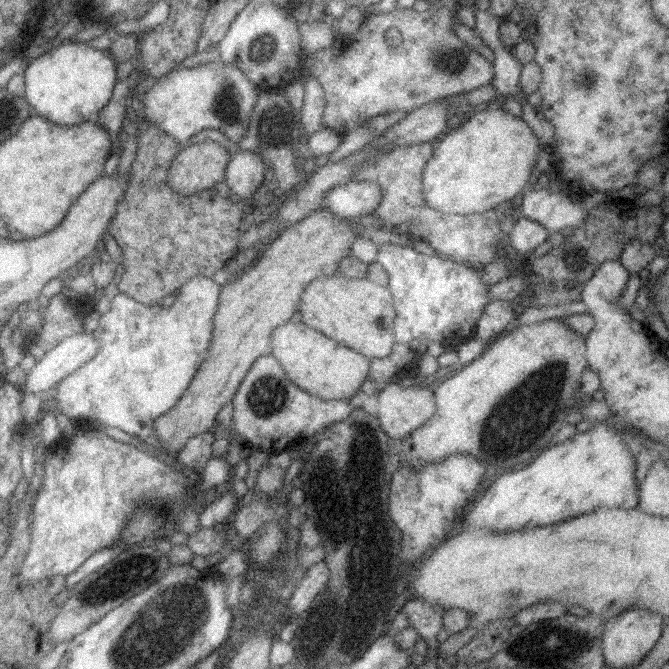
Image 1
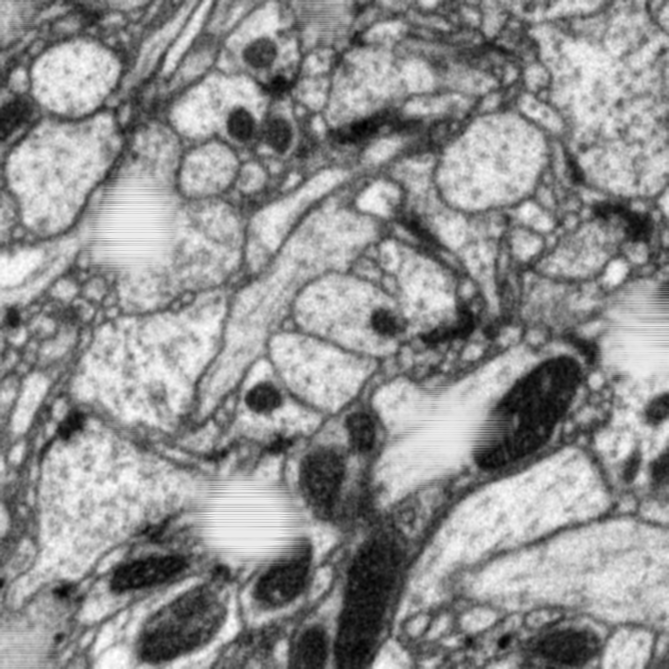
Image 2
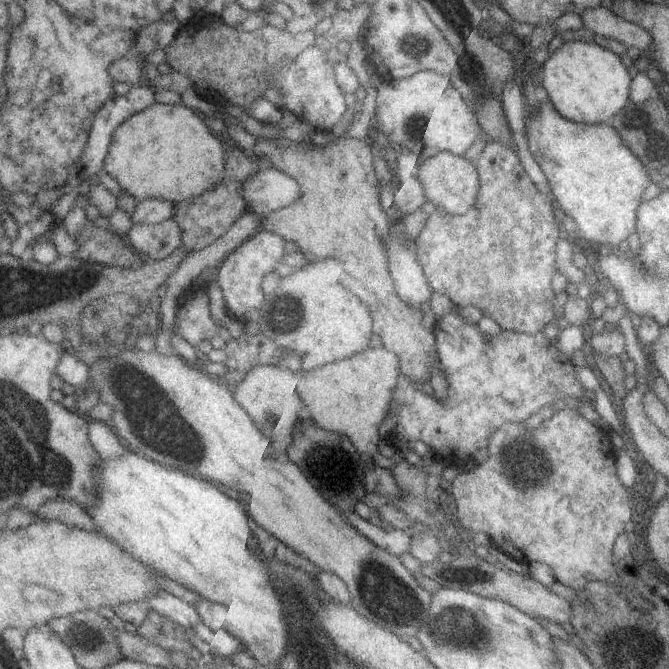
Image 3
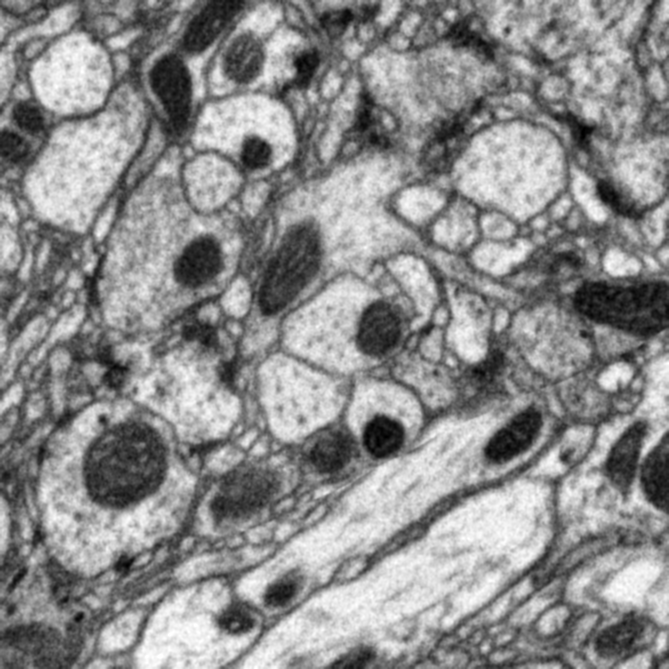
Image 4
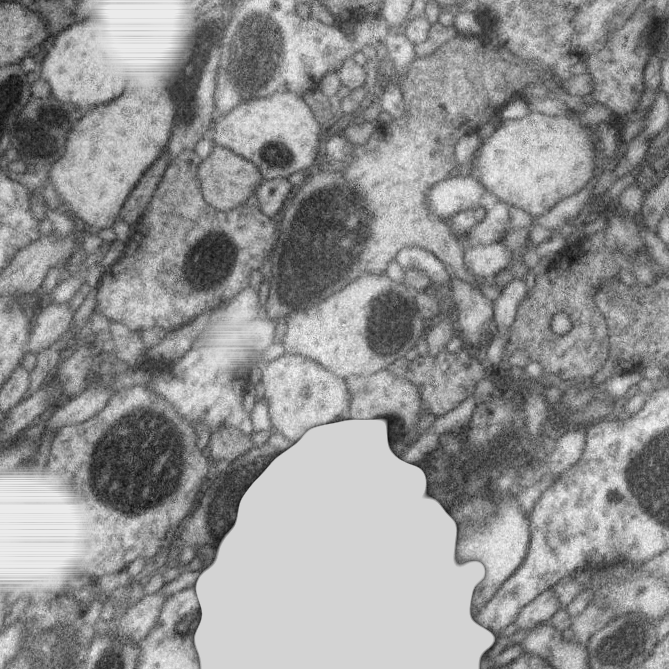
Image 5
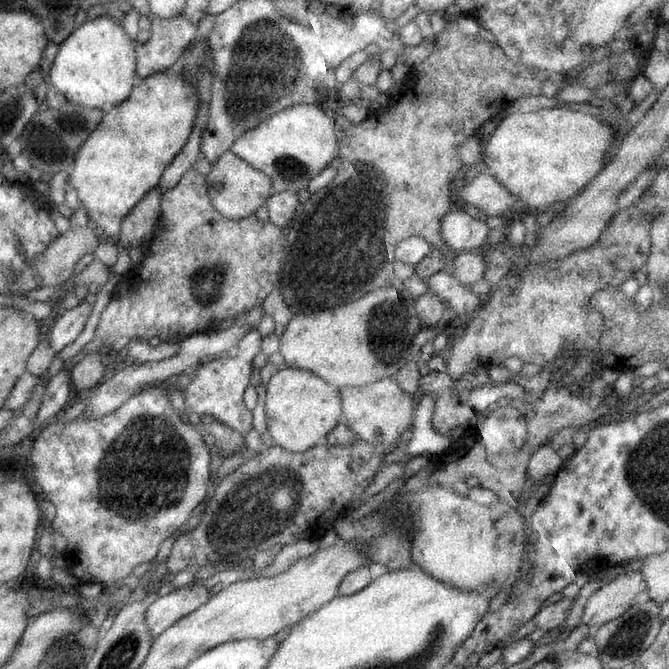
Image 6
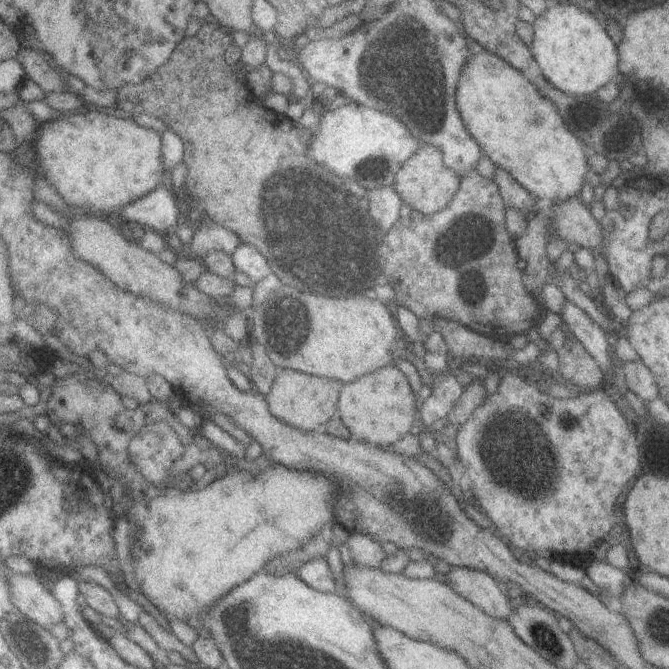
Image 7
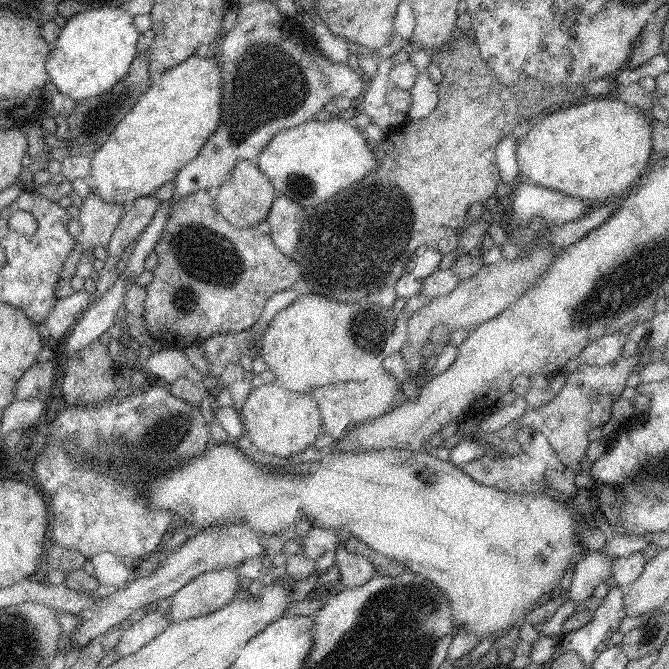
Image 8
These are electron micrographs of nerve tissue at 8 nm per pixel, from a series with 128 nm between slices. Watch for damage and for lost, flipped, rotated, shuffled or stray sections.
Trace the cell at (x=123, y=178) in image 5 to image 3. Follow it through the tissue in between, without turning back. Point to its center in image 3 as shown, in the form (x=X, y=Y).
(x=596, y=181)

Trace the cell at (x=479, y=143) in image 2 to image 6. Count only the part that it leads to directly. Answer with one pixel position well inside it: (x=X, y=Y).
(x=543, y=157)

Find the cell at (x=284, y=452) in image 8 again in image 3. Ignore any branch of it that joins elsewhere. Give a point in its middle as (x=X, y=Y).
(x=351, y=397)

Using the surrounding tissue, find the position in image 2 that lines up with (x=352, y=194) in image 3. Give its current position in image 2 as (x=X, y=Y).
(x=320, y=203)

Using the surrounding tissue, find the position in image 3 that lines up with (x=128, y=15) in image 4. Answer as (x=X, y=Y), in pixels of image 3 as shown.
(x=525, y=18)

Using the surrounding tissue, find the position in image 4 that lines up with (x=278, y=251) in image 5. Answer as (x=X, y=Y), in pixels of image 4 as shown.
(x=267, y=257)

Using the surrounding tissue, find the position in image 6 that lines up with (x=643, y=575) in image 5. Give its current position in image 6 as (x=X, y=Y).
(x=640, y=568)

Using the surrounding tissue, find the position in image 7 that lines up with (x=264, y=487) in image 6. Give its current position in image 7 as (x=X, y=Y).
(x=407, y=480)

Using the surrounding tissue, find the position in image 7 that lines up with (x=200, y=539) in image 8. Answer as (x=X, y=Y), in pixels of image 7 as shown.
(x=464, y=530)

